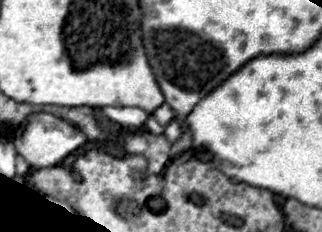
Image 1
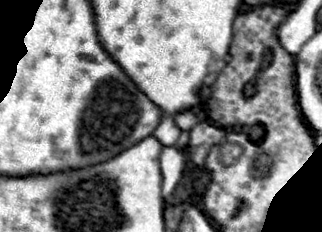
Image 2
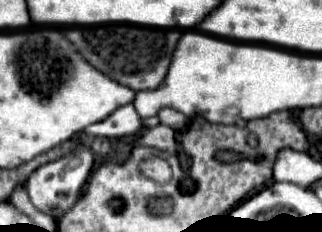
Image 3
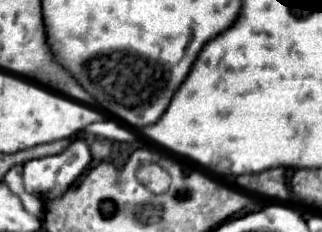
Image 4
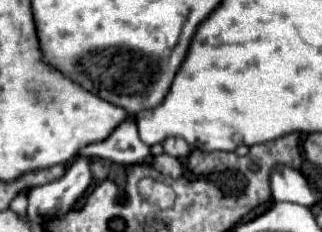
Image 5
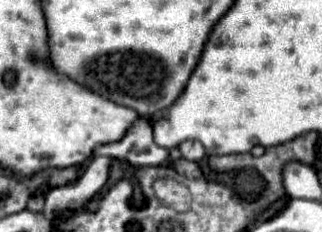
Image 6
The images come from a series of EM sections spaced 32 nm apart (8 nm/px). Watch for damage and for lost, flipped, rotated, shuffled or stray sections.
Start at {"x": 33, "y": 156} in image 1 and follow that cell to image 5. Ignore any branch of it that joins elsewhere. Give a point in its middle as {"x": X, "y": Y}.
{"x": 45, "y": 201}

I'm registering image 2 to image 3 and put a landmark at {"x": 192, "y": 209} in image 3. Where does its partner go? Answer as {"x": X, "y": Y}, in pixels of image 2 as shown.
{"x": 278, "y": 139}

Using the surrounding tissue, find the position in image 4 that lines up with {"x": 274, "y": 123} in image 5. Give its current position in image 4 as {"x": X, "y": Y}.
{"x": 265, "y": 153}

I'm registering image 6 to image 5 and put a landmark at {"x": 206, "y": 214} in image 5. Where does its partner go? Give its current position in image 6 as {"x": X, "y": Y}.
{"x": 223, "y": 216}

